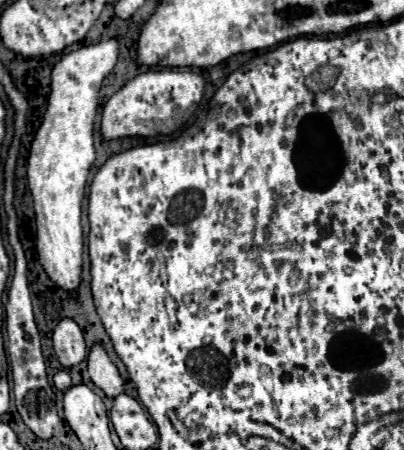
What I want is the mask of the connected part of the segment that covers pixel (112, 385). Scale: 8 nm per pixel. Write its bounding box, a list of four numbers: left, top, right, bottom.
[86,343,126,399]

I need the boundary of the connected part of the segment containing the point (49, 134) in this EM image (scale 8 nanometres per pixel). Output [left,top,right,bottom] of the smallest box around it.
[28,39,118,293]

